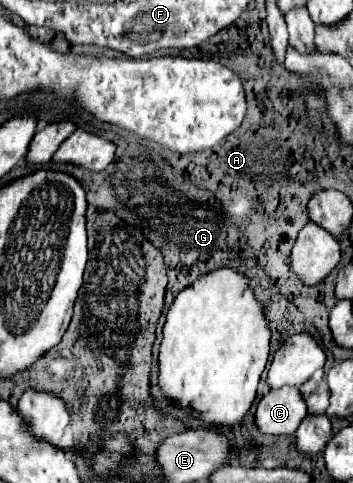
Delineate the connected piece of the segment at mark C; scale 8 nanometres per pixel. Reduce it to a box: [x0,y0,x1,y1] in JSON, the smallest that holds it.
[255,388,307,436]

